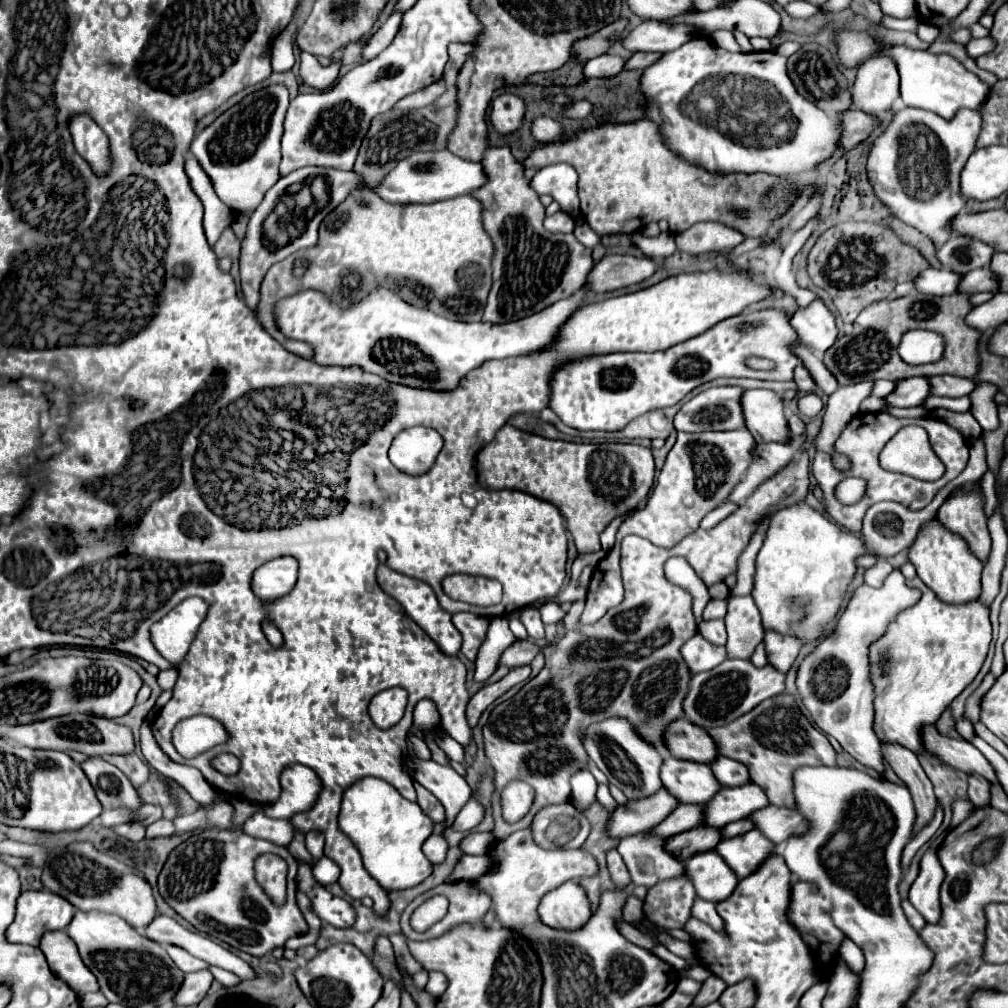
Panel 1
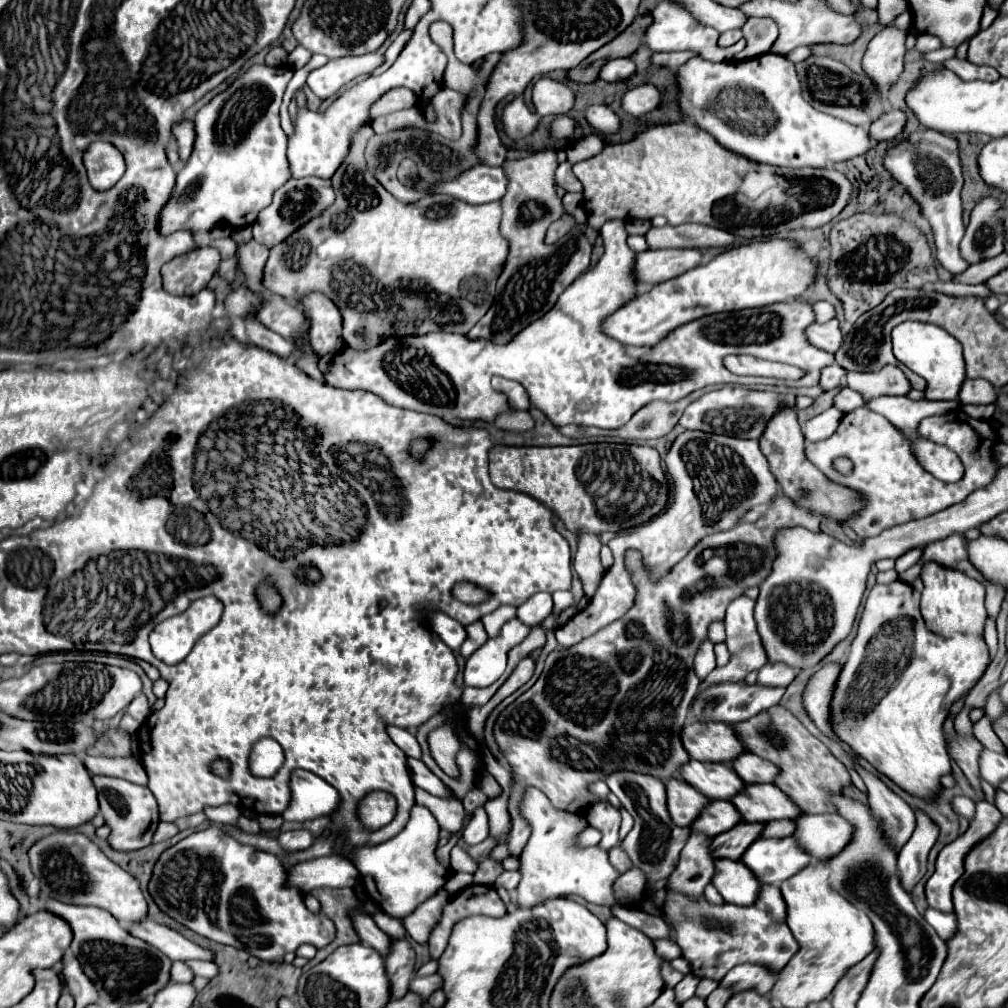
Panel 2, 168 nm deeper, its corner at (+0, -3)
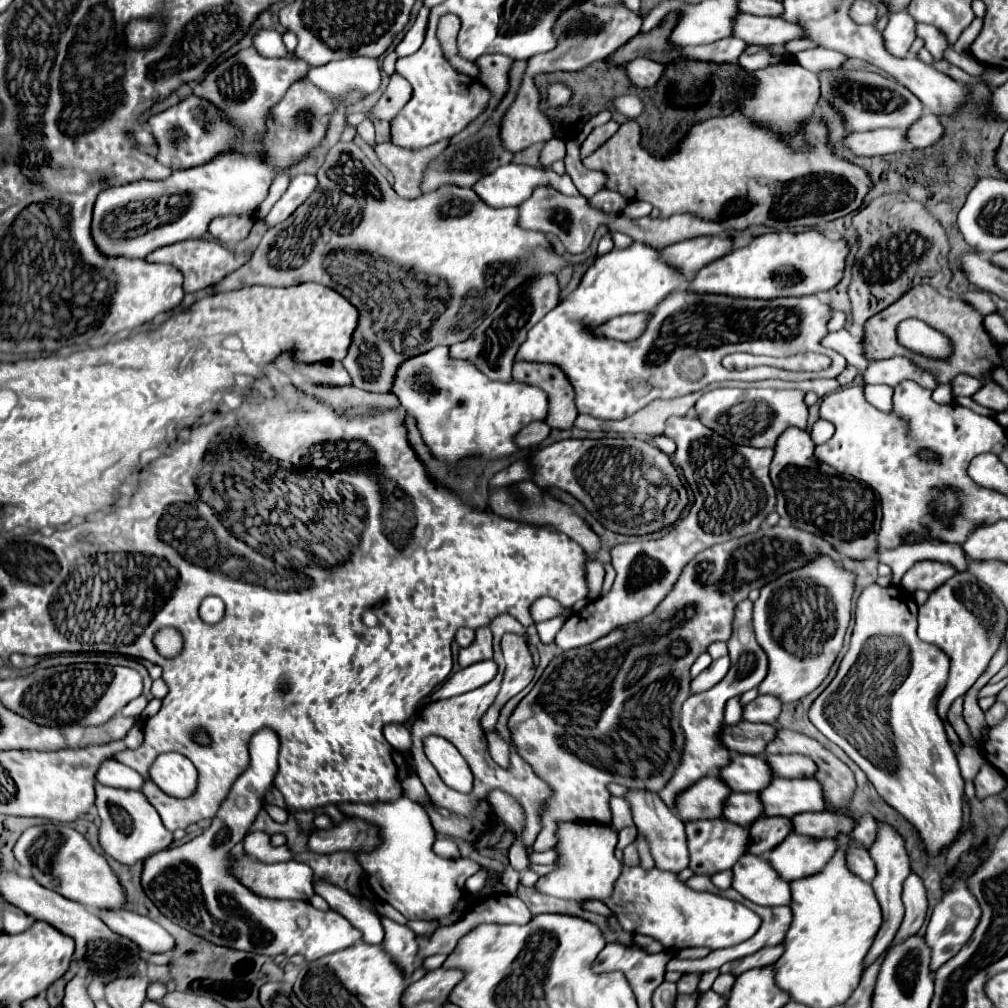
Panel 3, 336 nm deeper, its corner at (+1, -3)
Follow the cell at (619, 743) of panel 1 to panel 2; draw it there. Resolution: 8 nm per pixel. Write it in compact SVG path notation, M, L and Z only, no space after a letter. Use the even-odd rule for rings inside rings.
M629 769L613 771L611 775L607 775L605 783L617 795L621 805L635 819L633 829L621 841L621 849L629 855L633 867L637 867L645 873L649 883L665 879L673 871L673 867L677 865L681 847L685 845L685 841L689 837L689 831L685 827L675 827L669 819L667 805L665 805L665 783L661 783L659 777L629 771Z

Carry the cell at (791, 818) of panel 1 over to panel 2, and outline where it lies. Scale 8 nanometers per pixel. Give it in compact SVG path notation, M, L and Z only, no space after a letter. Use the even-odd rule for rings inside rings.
M835 813L825 815L799 815L793 819L795 841L809 851L809 855L817 859L829 859L829 855L835 855L835 851L841 851L845 843L849 843L849 835L853 835L853 829L845 819L841 819Z

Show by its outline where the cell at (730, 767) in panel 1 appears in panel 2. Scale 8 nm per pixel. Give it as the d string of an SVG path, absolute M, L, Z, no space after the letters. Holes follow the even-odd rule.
M749 751L733 761L733 769L741 777L741 781L745 781L747 785L773 783L775 775L777 775L777 767L773 763L759 759L757 755L753 755Z

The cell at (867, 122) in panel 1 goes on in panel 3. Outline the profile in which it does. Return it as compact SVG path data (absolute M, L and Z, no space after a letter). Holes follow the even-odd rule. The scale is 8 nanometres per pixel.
M926 113L922 123L918 123L916 127L912 127L908 131L908 139L914 147L930 147L936 145L936 139L940 139L944 135L944 127L940 123L940 119L932 113Z

